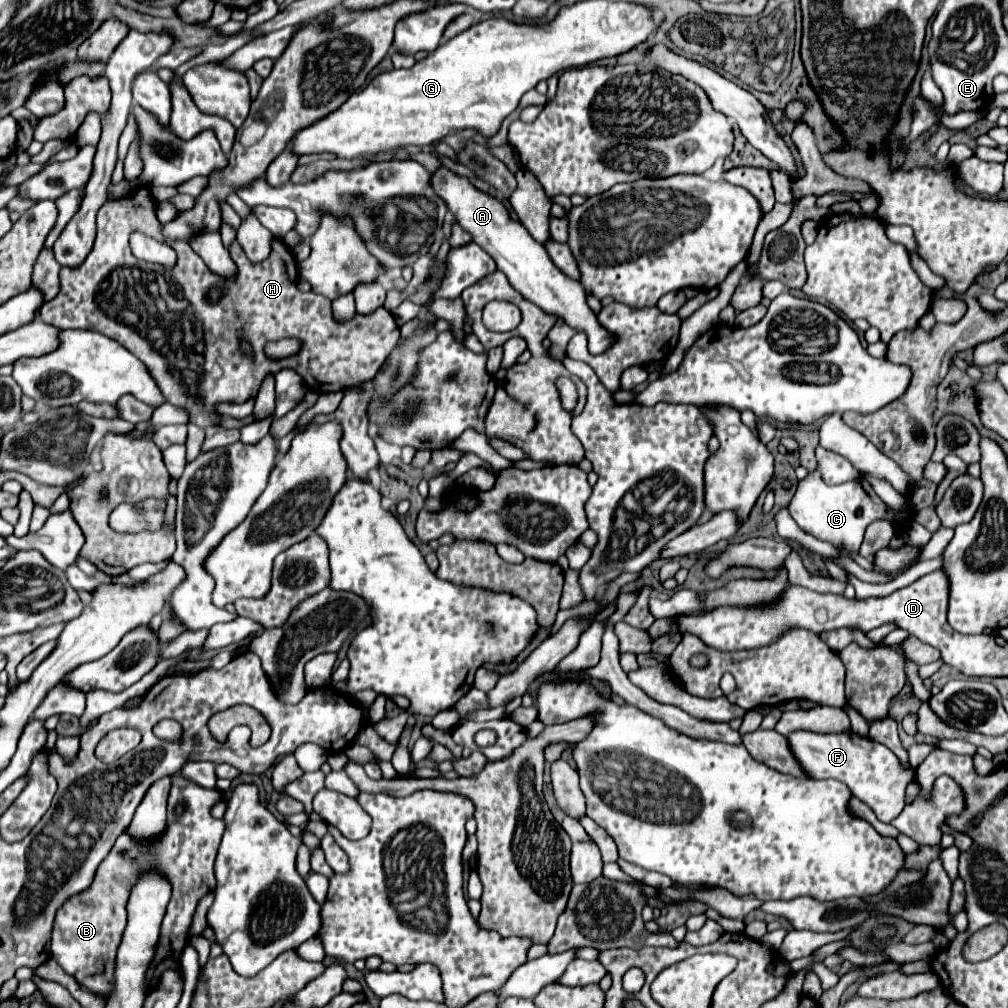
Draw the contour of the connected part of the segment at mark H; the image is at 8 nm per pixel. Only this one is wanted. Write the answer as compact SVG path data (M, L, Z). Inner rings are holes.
M132 190L124 200L108 200L98 210L98 234L92 252L82 266L70 270L60 270L60 292L56 298L44 302L40 308L40 318L56 328L82 328L100 332L144 362L152 378L156 380L164 400L188 412L188 424L196 424L206 432L216 432L222 424L222 416L214 408L222 402L244 402L254 396L266 374L276 374L282 368L296 370L310 390L340 392L344 388L368 382L376 376L378 368L384 364L388 352L398 344L400 330L394 316L386 308L376 308L372 314L356 314L348 322L336 322L332 316L332 302L314 292L300 292L296 288L298 270L294 254L280 240L274 240L272 254L260 262L252 264L238 242L230 246L232 260L238 266L234 280L220 278L204 266L202 258L182 240L166 240L160 234L160 224L156 222L156 206L150 190ZM132 232L142 232L156 240L164 240L178 254L178 264L170 270L158 264L140 262L132 256L128 248L128 238ZM282 338L298 338L300 352L286 358L268 358L264 348L268 342ZM240 340L248 340L254 348L250 356L242 356L238 350Z

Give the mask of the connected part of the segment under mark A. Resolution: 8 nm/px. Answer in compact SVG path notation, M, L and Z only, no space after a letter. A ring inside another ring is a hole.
M440 166L436 172L432 172L430 184L432 184L432 190L446 202L446 206L454 214L456 222L472 236L472 240L480 248L484 248L484 252L488 252L492 256L498 270L506 274L508 282L526 300L530 300L544 312L558 316L574 330L584 332L588 336L588 350L592 354L606 352L608 346L612 346L616 342L616 336L612 332L608 332L606 328L602 328L596 314L586 304L586 294L584 294L582 284L578 280L572 280L570 276L566 276L552 264L546 248L542 244L538 244L536 240L532 240L528 230L518 220L510 218L510 212L498 198L478 190L470 182L470 178L460 176L446 166Z

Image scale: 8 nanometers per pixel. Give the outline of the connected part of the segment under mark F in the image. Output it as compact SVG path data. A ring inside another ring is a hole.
M792 732L788 736L796 760L802 764L808 776L814 780L834 778L844 782L852 794L866 802L878 820L892 822L904 808L904 790L914 780L916 772L912 766L900 762L900 758L888 750L884 744L878 744L868 738L860 738L854 732L844 734L816 734L816 732Z

